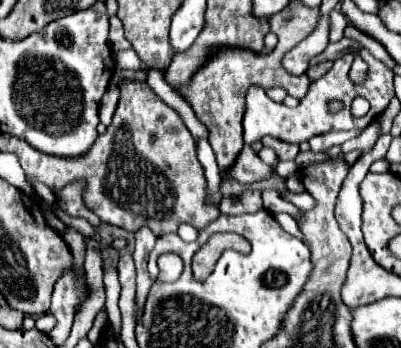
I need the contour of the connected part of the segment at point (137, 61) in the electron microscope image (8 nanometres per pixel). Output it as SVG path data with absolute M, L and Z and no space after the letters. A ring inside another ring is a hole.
M123 50L123 52L115 52L115 68L119 70L141 70L141 72L149 72L149 68L145 66L145 62L137 56L135 50Z

